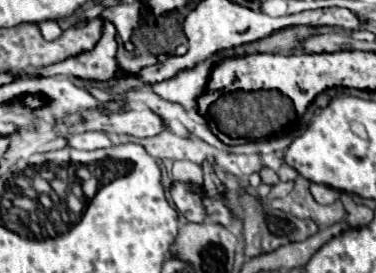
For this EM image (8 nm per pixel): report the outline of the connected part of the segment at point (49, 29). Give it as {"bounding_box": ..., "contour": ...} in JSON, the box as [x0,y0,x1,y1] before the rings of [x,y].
{"bounding_box":[39,19,61,41],"contour":[[[53,19],[39,23],[39,31],[41,31],[41,35],[43,35],[47,41],[53,41],[53,39],[57,39],[57,37],[61,35],[61,29],[59,29],[59,25],[57,25]]]}

